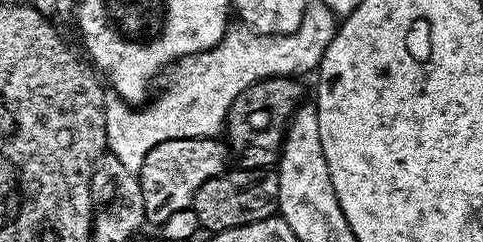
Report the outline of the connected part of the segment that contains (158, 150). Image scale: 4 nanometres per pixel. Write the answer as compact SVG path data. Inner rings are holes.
M222 138L179 139L163 141L149 150L137 176L144 198L144 217L148 224L161 225L173 213L186 211L205 181L228 170L229 148Z

